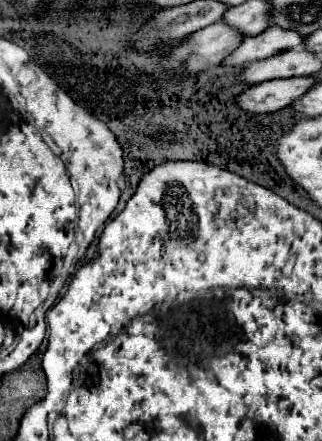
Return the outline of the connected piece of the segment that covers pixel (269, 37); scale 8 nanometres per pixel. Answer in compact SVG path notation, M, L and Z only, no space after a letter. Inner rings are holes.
M268 27L266 31L262 31L256 37L242 39L240 47L236 51L232 51L222 63L224 65L244 65L250 61L278 55L280 51L302 47L302 43L304 43L304 39L300 35L296 35L294 31L284 31L280 27Z

